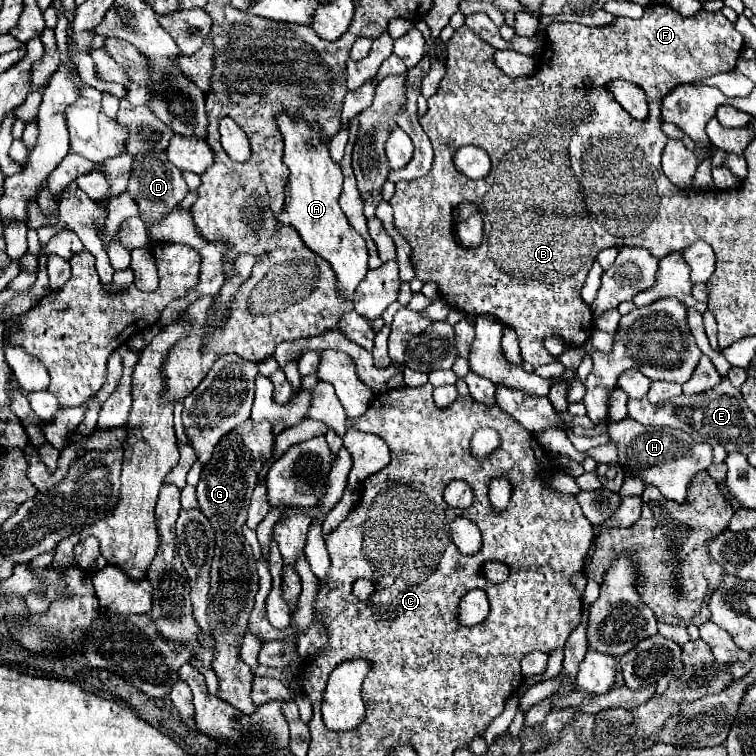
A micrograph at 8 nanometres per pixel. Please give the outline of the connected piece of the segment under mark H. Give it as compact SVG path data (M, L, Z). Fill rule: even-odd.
M626 417L618 423L610 423L608 433L618 447L620 465L624 471L642 477L644 483L656 485L666 499L672 499L676 503L686 501L692 477L700 471L706 471L714 461L712 447L708 443L696 443L692 437L688 437L688 433L680 429L644 427L632 417Z

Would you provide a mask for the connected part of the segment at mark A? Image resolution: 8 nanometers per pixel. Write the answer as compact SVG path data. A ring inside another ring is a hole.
M282 111L276 117L276 125L286 145L284 165L290 169L290 177L284 189L284 207L276 215L276 229L280 231L282 227L294 227L308 249L330 261L332 269L338 275L340 295L352 300L358 283L368 271L368 249L364 239L350 227L346 215L338 205L344 175L340 165L330 157L330 139L324 137L320 129L308 123L302 115L290 117Z

